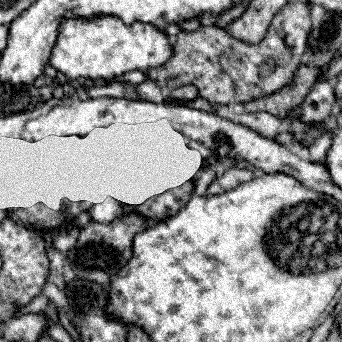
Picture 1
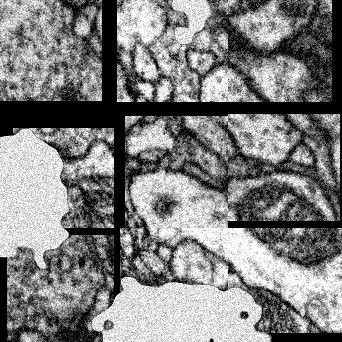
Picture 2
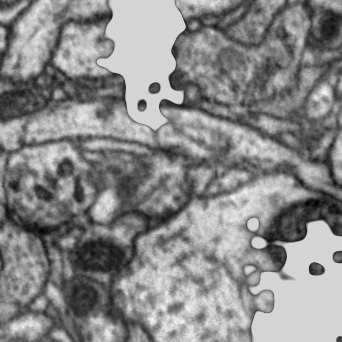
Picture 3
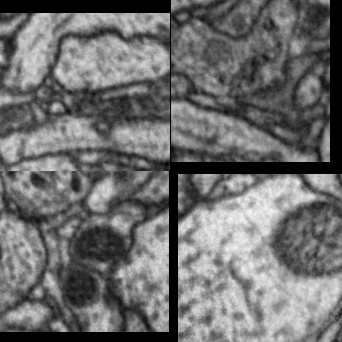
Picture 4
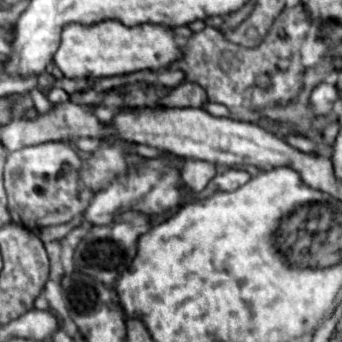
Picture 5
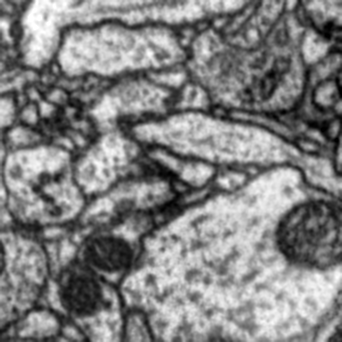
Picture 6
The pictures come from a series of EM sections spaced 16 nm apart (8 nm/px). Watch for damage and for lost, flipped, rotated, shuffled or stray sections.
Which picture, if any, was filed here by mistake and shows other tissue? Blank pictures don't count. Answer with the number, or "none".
2

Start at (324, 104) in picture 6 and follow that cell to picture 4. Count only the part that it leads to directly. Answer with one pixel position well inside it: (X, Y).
(308, 92)

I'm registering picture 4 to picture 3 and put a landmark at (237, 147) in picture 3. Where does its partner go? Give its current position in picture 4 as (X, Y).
(224, 138)

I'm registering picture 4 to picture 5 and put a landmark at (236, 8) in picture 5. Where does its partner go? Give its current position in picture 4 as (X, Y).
(223, 0)

